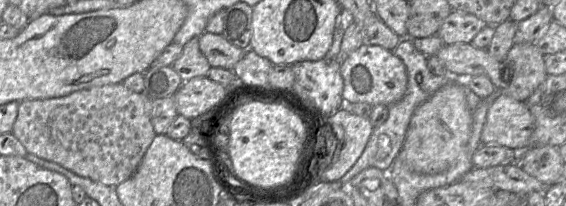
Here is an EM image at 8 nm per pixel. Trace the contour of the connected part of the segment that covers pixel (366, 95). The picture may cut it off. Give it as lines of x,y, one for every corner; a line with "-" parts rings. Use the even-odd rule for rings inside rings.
364,45
345,56
340,63
343,78
342,97
345,103
366,102
371,105
392,105
407,88
407,71
403,61
392,51
378,45

